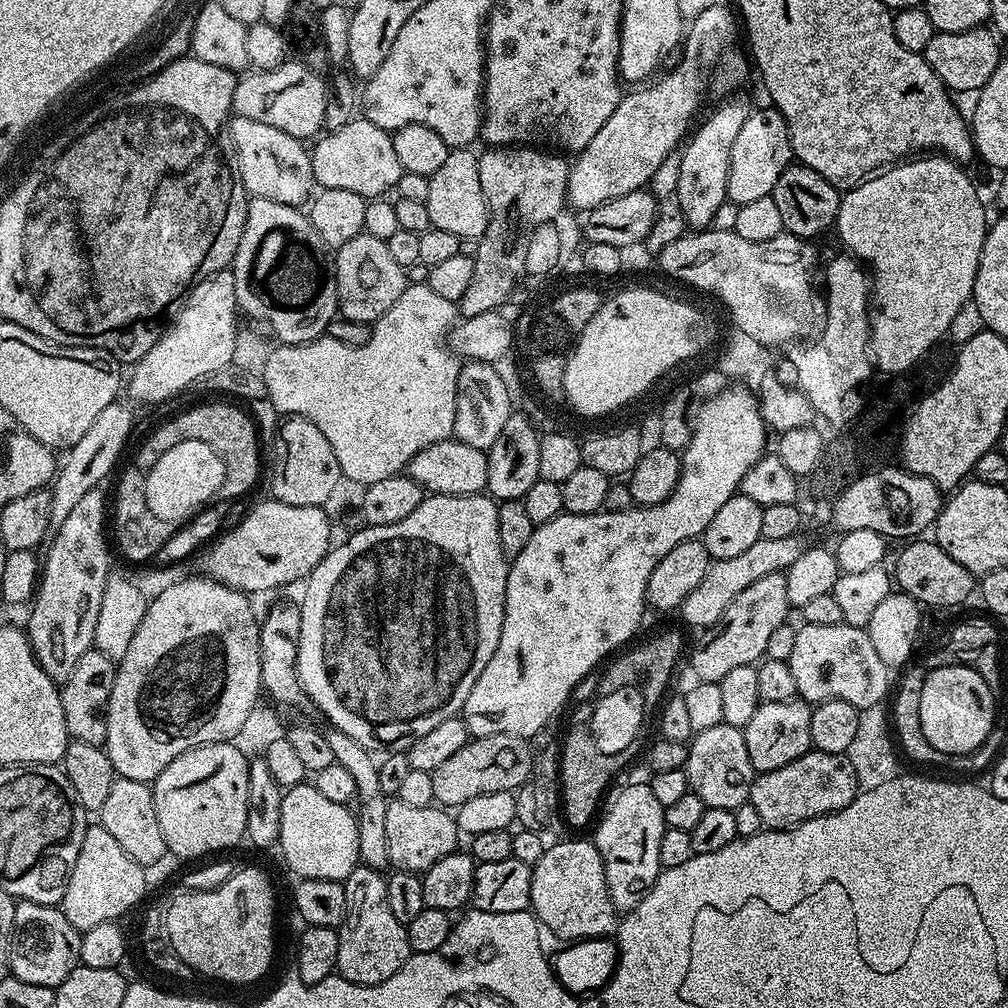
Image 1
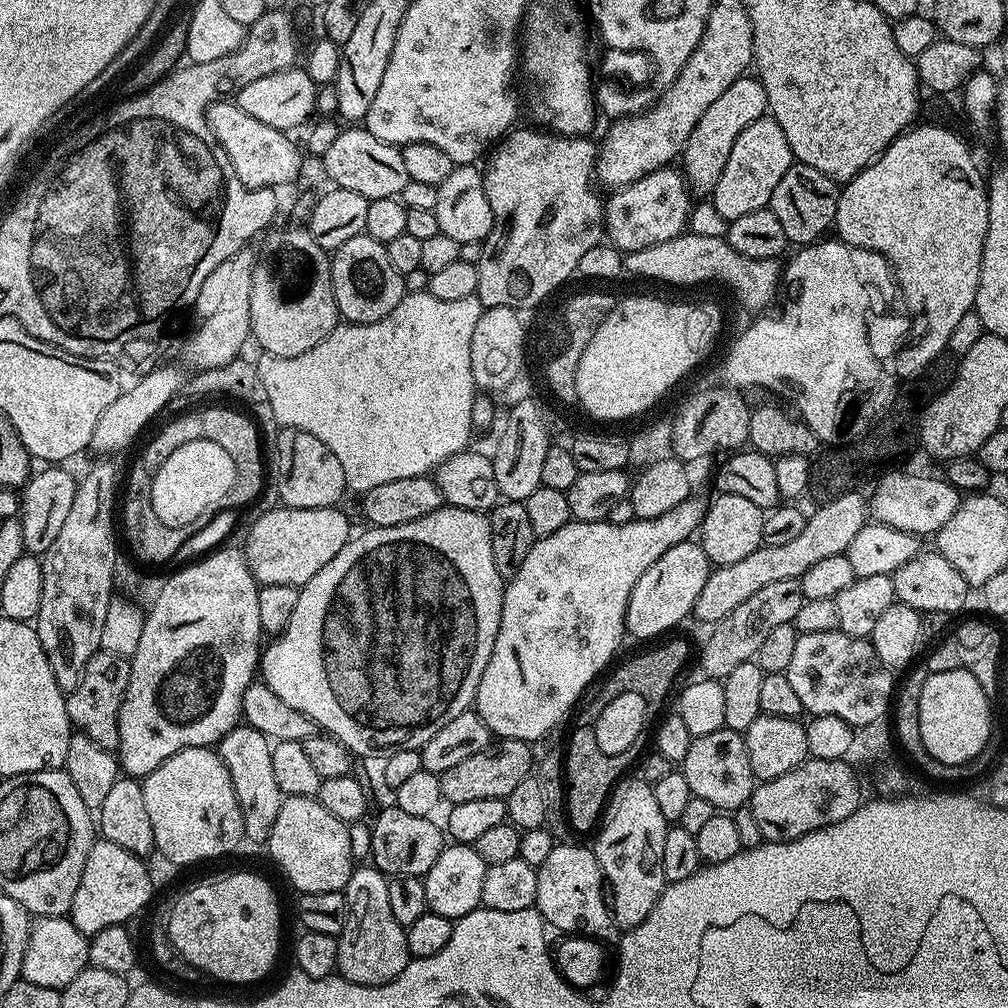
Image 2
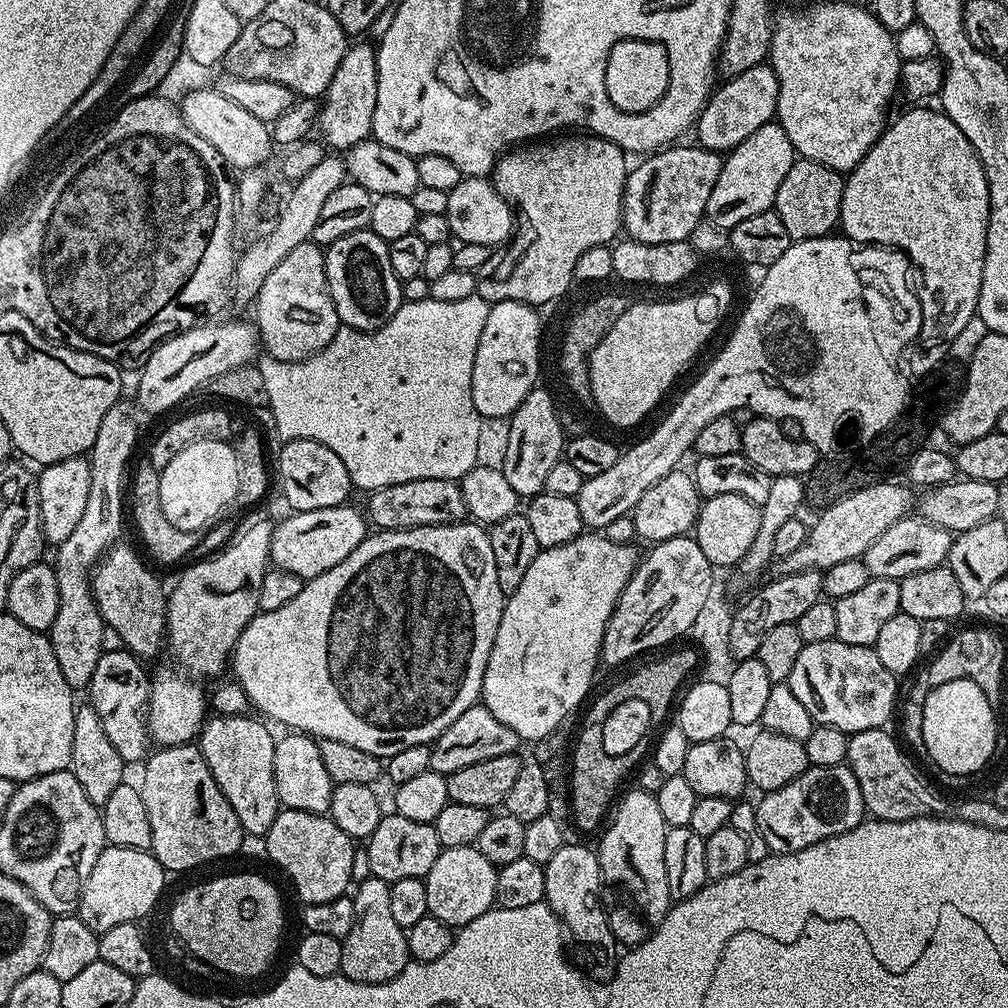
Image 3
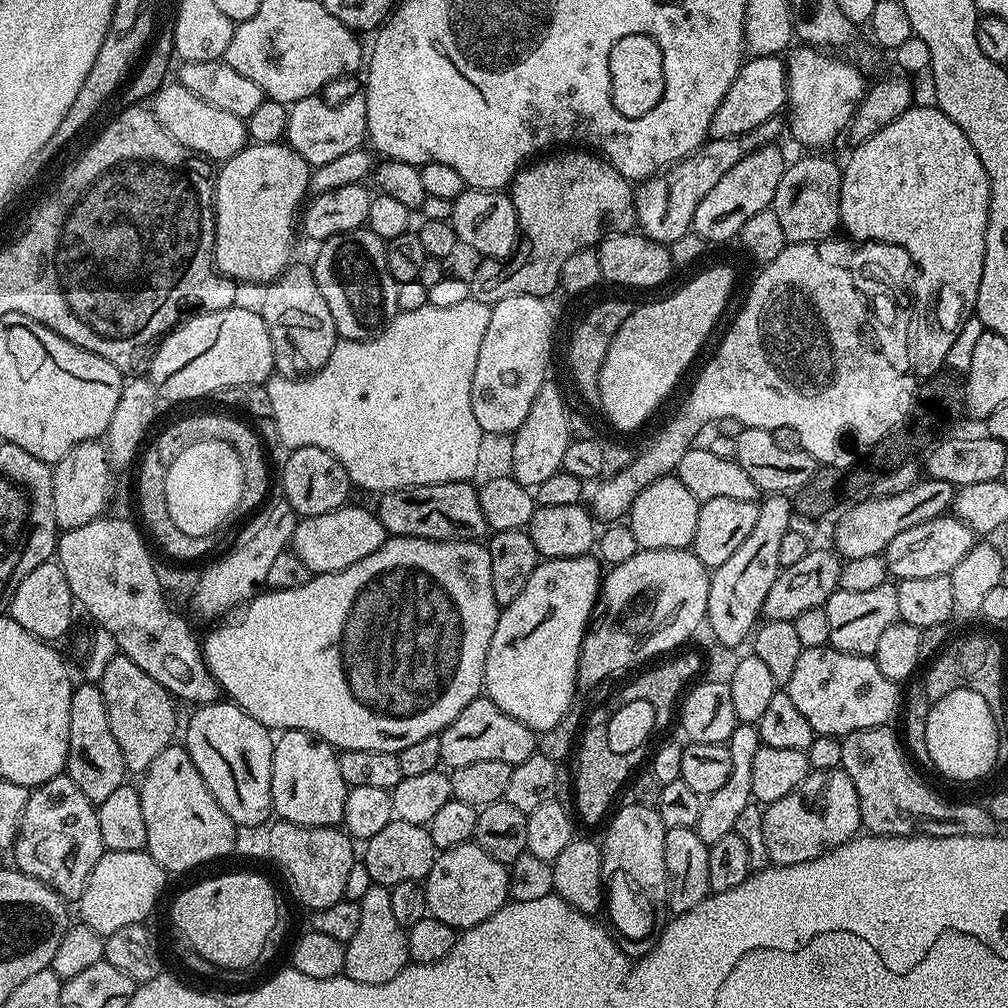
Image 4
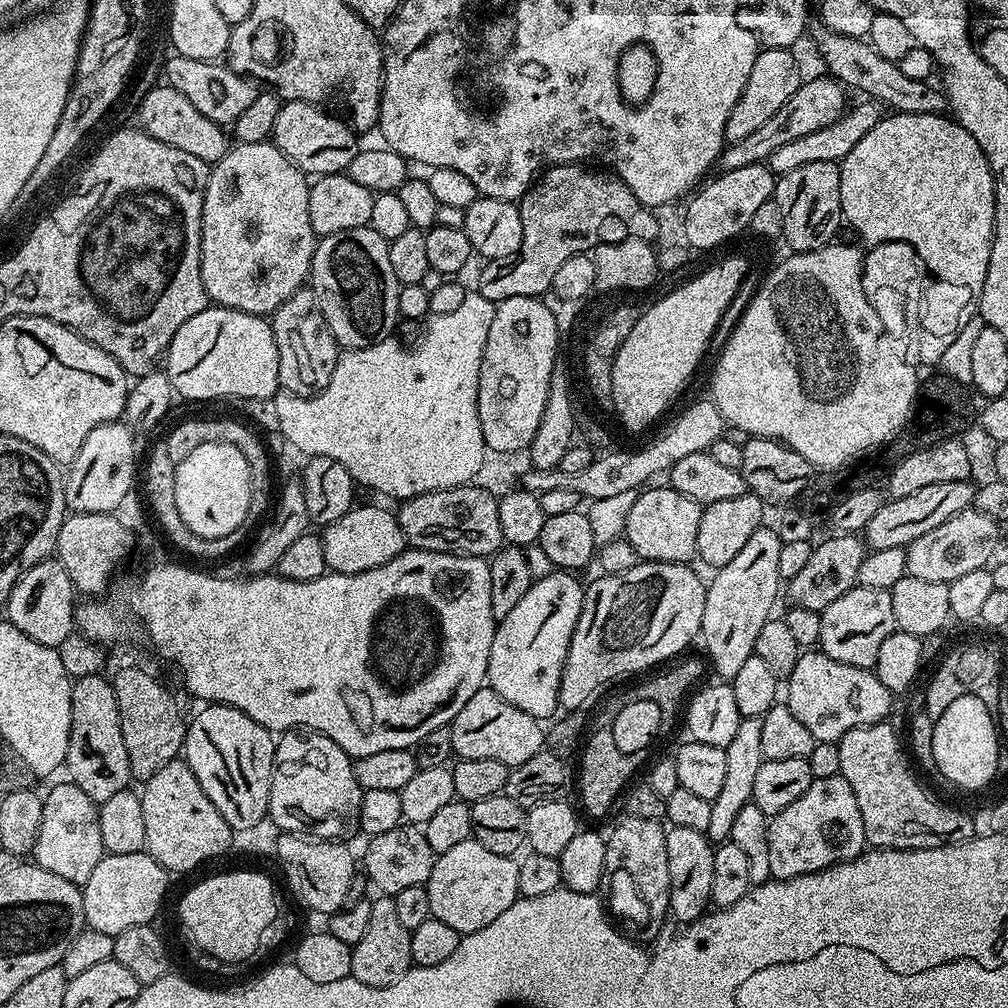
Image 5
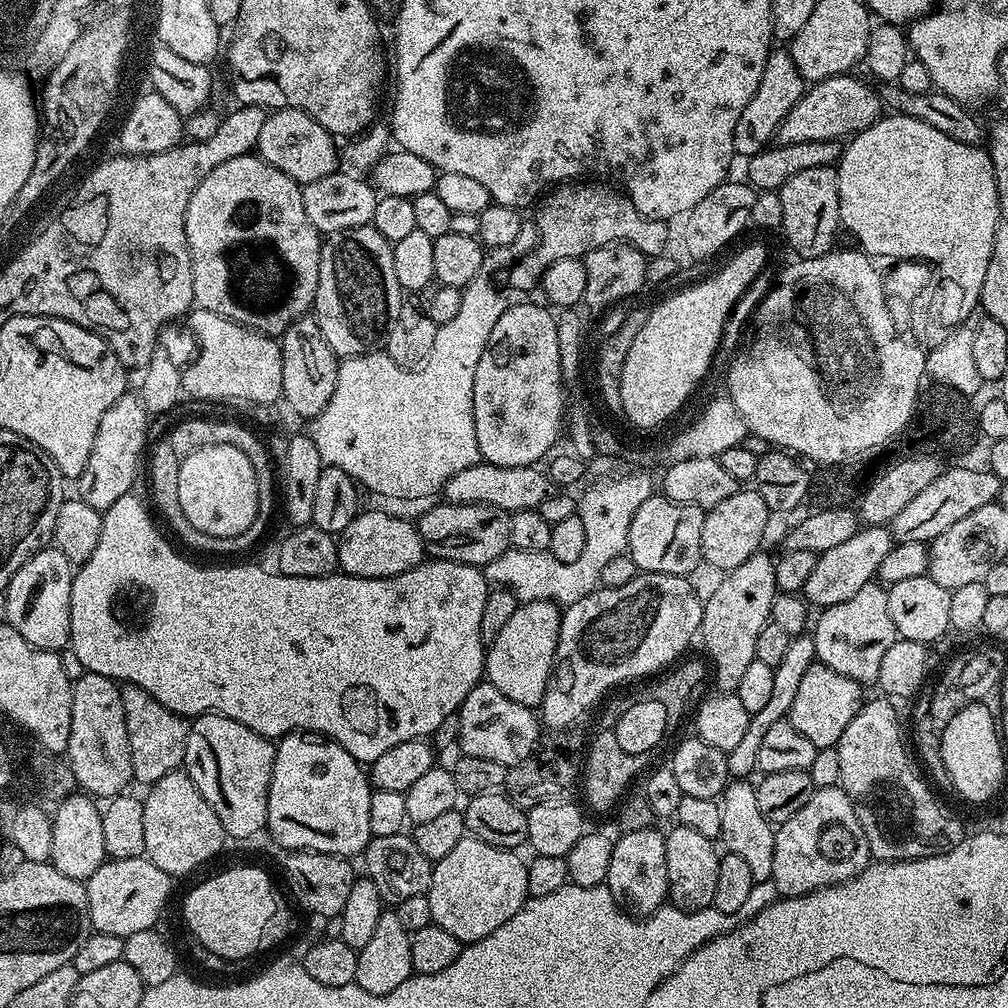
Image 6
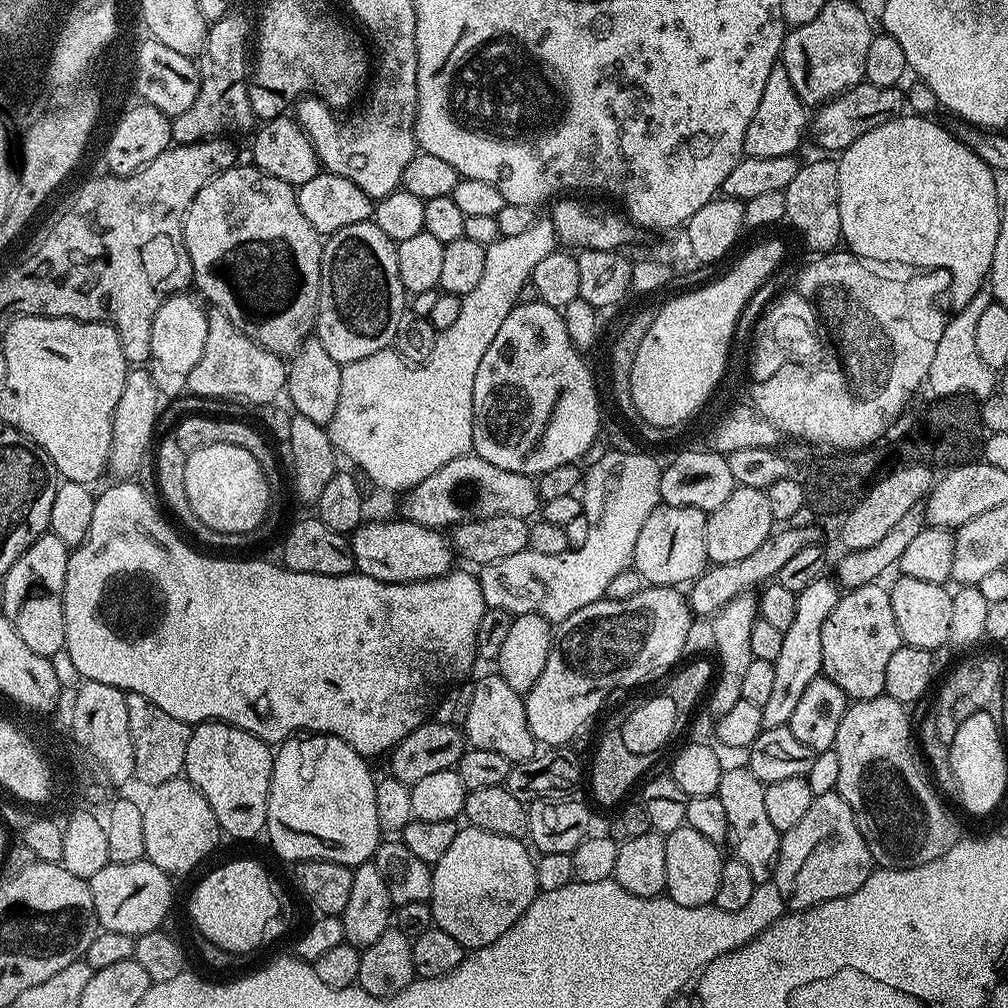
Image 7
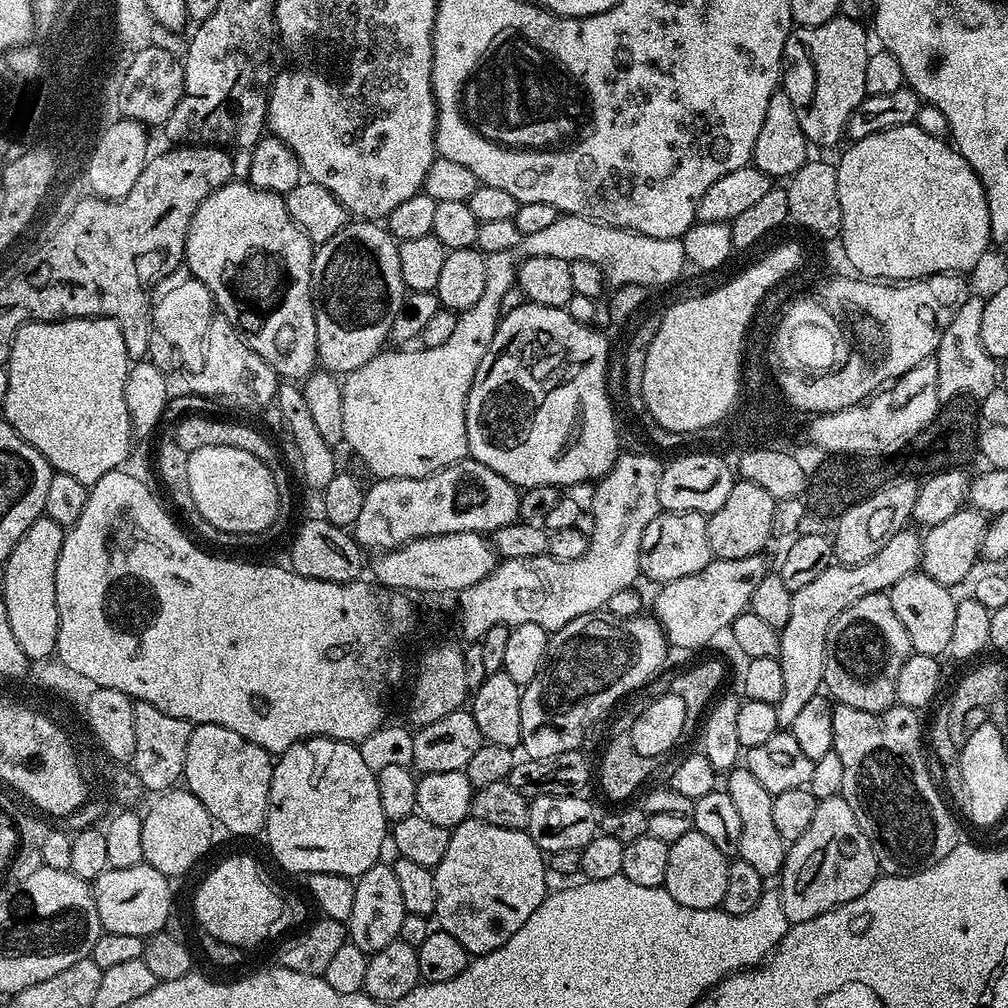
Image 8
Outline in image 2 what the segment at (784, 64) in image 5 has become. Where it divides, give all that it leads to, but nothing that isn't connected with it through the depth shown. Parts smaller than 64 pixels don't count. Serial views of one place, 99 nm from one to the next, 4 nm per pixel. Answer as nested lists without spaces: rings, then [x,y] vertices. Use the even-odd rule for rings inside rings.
[[[745,74],[734,82],[716,99],[706,114],[698,118],[698,126],[690,134],[682,153],[682,171],[693,193],[710,194],[722,178],[722,170],[726,170],[726,158],[730,158],[730,150],[734,150],[734,142],[738,142],[738,134],[750,126],[750,122],[760,119],[768,112],[768,99],[762,82],[755,75]]]

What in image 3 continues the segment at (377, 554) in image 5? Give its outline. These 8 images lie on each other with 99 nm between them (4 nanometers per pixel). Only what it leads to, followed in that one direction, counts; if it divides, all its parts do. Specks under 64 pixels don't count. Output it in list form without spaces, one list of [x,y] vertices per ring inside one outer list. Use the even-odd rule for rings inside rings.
[[[343,503],[326,510],[288,514],[281,524],[277,523],[272,529],[271,563],[277,568],[298,574],[306,582],[338,566],[338,562],[348,557],[370,532],[365,513],[361,509],[359,512],[356,508],[348,507],[347,503]]]

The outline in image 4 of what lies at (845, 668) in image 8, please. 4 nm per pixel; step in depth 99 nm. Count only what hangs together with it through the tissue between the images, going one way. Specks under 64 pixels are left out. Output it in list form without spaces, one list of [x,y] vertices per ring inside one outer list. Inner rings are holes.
[[[886,582],[882,586],[874,586],[874,590],[846,590],[839,587],[834,594],[830,594],[824,609],[830,625],[828,644],[831,647],[842,650],[842,654],[875,657],[878,641],[886,626],[898,620],[896,584]]]

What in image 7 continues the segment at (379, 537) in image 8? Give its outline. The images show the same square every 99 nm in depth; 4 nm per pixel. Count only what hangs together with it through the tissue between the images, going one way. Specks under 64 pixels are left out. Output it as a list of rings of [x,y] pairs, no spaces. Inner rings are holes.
[[[475,454],[454,458],[454,462],[418,482],[418,486],[407,493],[406,499],[407,519],[437,530],[448,530],[471,520],[494,518],[498,514],[532,518],[542,504],[533,477],[498,470],[498,466],[490,466],[490,462]]]

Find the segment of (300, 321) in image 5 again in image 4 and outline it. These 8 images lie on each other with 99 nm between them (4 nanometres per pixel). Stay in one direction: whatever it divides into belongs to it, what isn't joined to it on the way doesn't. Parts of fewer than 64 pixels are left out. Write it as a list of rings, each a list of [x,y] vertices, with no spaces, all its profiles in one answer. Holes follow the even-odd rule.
[[[289,267],[280,279],[267,285],[262,315],[274,346],[275,371],[281,376],[303,378],[326,366],[338,337],[330,306],[326,306],[309,269],[296,267]]]

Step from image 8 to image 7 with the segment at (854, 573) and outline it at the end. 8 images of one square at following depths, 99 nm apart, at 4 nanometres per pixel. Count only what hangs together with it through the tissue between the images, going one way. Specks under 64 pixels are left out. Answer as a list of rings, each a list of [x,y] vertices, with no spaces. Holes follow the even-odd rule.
[[[821,578],[810,582],[806,590],[796,593],[798,610],[794,613],[794,623],[790,630],[784,632],[782,650],[774,662],[774,690],[766,706],[762,708],[762,722],[765,728],[783,728],[790,722],[790,714],[794,714],[806,686],[814,682],[814,678],[822,672],[822,626],[826,626],[826,618],[830,618],[830,610],[838,606],[842,592],[837,581],[832,578]]]

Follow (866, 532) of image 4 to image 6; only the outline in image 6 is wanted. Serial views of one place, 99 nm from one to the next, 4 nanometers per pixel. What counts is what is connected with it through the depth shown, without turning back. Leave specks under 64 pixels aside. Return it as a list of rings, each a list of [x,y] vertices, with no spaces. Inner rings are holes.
[[[950,470],[948,474],[942,474],[940,478],[930,482],[930,486],[926,486],[926,490],[922,490],[922,494],[914,494],[914,499],[902,510],[898,510],[898,514],[894,514],[890,525],[893,541],[930,542],[934,538],[938,538],[938,534],[942,534],[942,530],[950,530],[950,526],[954,526],[954,522],[966,518],[966,514],[971,514],[973,510],[978,510],[981,506],[993,503],[1000,495],[1000,486],[1001,482],[993,472],[982,474],[981,471],[954,472]]]

